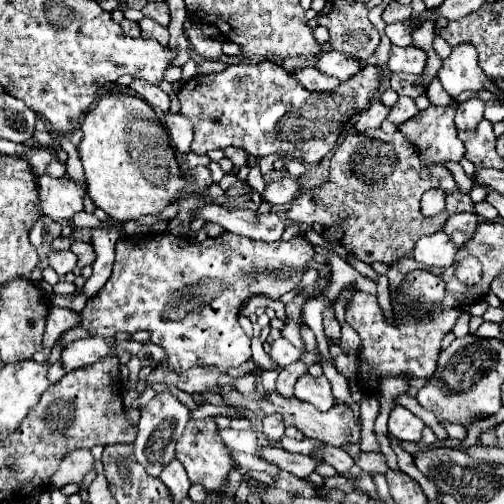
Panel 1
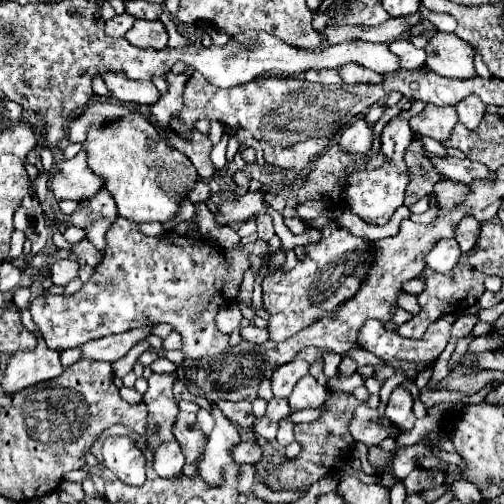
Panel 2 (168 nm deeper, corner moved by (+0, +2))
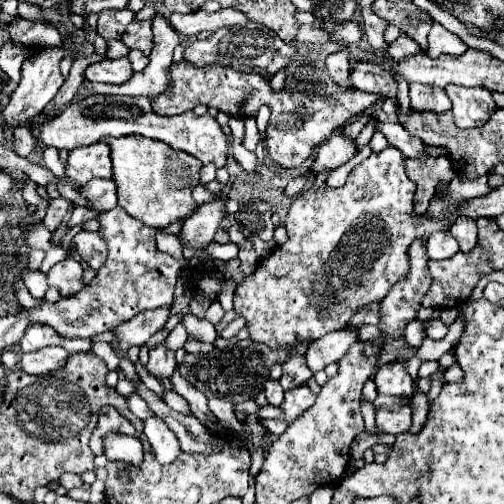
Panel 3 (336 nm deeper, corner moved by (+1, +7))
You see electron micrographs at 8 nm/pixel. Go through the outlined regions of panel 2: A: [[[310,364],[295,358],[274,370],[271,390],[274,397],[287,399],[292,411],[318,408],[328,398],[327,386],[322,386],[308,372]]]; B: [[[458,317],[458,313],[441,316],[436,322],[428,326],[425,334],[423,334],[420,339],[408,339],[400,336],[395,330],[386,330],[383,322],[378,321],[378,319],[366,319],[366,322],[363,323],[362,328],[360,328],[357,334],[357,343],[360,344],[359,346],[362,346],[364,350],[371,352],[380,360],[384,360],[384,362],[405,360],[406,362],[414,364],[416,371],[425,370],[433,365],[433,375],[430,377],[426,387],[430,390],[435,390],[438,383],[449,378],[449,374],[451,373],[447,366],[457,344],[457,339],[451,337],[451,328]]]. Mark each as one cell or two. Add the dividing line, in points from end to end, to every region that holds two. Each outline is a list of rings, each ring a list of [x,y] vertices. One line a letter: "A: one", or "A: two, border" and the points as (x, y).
A: two, border (308, 374), (303, 376), (293, 386), (287, 399)
B: two, border (451, 337), (441, 351), (433, 364)

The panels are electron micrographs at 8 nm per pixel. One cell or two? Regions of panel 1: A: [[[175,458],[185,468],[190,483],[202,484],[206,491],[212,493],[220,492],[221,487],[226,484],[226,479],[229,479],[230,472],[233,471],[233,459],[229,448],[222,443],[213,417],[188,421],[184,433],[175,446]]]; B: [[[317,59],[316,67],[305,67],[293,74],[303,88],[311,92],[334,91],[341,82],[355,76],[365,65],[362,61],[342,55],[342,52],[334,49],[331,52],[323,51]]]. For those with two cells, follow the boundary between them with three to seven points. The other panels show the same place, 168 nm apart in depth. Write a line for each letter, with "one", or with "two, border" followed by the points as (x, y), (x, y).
A: one
B: two, border (315, 67), (328, 75), (341, 81)

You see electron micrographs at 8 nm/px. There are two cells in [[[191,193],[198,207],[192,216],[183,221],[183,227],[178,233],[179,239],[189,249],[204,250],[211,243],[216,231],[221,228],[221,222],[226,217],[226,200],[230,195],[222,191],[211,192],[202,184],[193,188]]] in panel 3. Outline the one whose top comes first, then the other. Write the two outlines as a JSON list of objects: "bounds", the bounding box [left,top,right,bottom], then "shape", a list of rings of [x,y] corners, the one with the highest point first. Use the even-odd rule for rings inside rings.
[{"bounds":[191,184,230,206],"shape":[[[199,184],[197,187],[193,188],[191,193],[191,197],[193,197],[193,201],[195,201],[197,206],[200,206],[201,204],[205,205],[205,203],[210,203],[212,200],[216,199],[227,200],[230,198],[230,195],[226,195],[222,191],[218,193],[211,192],[202,184]]]},{"bounds":[179,200,226,250],"shape":[[[212,200],[200,205],[192,216],[186,217],[181,227],[179,239],[185,247],[204,250],[211,243],[216,231],[221,228],[221,222],[226,217],[224,212],[226,200]]]}]

